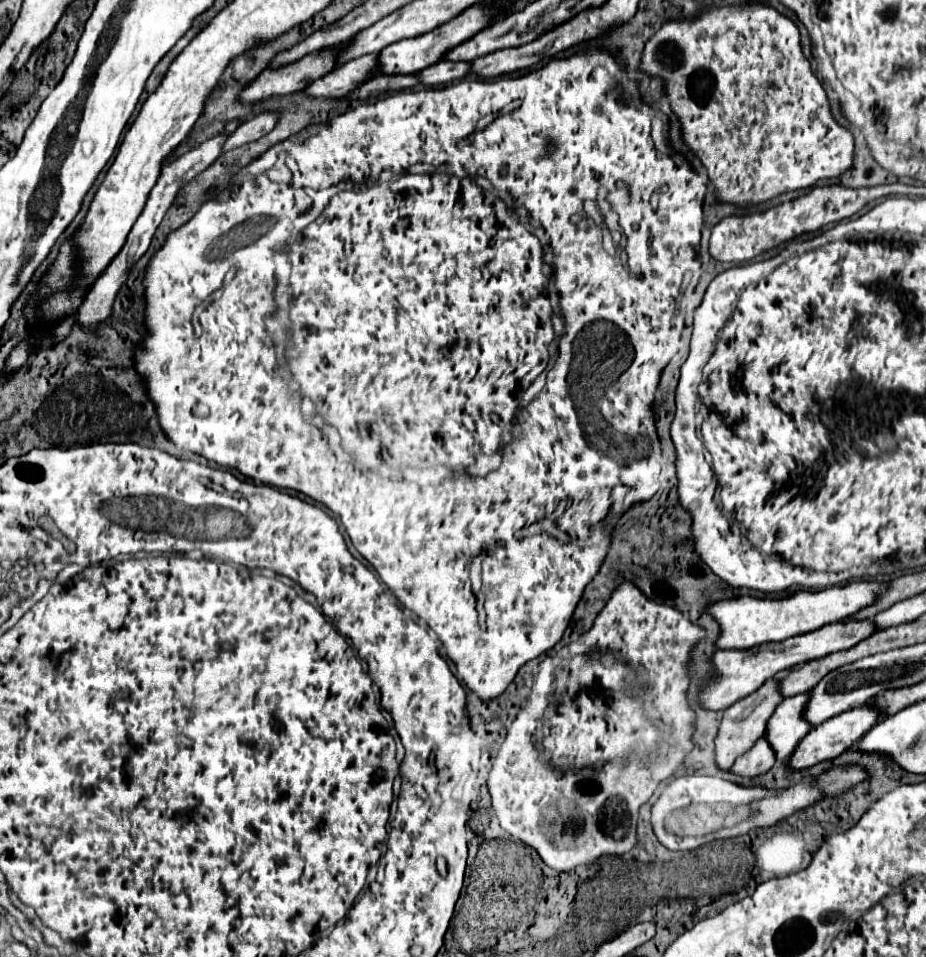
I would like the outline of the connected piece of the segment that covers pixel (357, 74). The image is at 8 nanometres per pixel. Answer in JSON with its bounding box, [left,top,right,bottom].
[303,54,377,100]

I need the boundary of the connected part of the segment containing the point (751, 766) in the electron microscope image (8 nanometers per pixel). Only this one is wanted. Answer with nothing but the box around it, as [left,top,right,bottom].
[731,734,775,776]

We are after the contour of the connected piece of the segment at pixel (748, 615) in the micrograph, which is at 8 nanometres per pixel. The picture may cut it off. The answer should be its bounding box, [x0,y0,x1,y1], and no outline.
[709,582,885,650]

